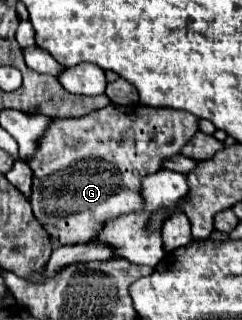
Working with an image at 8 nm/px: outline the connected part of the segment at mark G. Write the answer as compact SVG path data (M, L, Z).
M108 104L80 118L52 118L46 134L38 140L38 148L26 164L32 168L32 196L30 204L36 220L60 244L84 244L92 240L102 224L124 212L142 210L140 180L162 168L160 160L180 154L182 146L198 132L198 118L186 110L150 108L150 106L118 106Z

